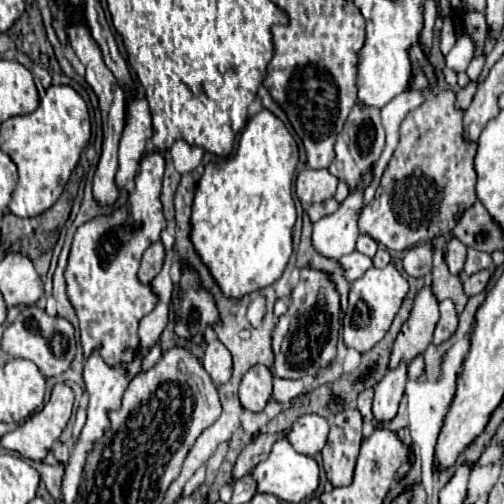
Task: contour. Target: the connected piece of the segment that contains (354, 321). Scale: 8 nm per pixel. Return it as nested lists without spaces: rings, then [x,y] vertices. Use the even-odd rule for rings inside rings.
[[[388,264],[382,270],[370,268],[362,278],[354,280],[350,284],[350,294],[348,294],[348,312],[342,320],[344,344],[348,348],[356,348],[360,354],[364,354],[372,346],[376,346],[384,338],[384,334],[388,332],[406,294],[408,294],[408,282],[394,268],[394,264]]]

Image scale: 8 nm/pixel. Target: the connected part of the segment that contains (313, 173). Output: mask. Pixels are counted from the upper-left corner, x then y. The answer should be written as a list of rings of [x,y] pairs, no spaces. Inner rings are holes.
[[[304,168],[296,178],[296,196],[302,204],[316,204],[324,202],[334,196],[338,186],[338,180],[324,168],[324,170],[312,170]]]

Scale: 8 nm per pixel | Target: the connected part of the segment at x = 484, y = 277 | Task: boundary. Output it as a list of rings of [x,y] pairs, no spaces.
[[[482,270],[478,274],[472,274],[472,276],[462,276],[462,286],[464,286],[464,292],[466,296],[474,296],[474,294],[480,294],[486,284],[488,284],[488,278],[490,278],[490,270]]]

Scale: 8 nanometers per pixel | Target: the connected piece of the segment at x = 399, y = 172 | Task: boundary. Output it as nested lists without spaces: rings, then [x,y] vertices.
[[[450,90],[434,92],[424,100],[424,104],[412,110],[400,128],[400,144],[388,164],[388,170],[380,182],[380,204],[368,204],[358,218],[358,228],[362,234],[368,234],[378,244],[388,250],[406,250],[416,246],[422,240],[432,240],[436,236],[452,232],[462,210],[470,208],[476,202],[476,170],[474,156],[476,144],[470,144],[462,138],[462,112],[454,106],[456,94]]]

